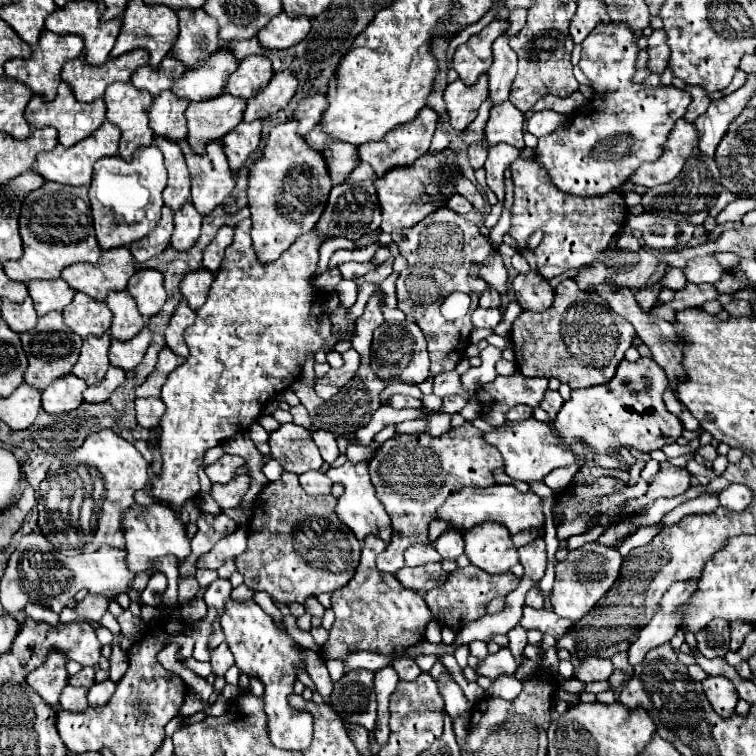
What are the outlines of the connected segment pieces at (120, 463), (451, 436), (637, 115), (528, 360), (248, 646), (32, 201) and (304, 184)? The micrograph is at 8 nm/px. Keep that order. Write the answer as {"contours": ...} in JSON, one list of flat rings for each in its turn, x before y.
{"contours":[[[101,430,91,434,79,450,73,452,75,462,91,464,93,468,99,468,103,482,105,482,105,491,101,512,98,512,98,526,103,532,103,540,108,540,108,545,113,548,123,548,125,546,125,536,121,530,121,516,123,512,135,502,133,494,137,490,143,490,149,476,147,476,147,460,141,456,141,452,121,436,117,436,113,430]],[[469,422,441,436,403,434,387,440,369,462,369,474,377,490,377,498,383,502,393,522,391,544,377,556,377,568,387,574,395,574,403,568,403,554,411,544,429,544,427,526,433,520,435,508,439,508,439,504,459,488,491,486,495,482,493,470,499,466,503,466,499,450,487,444,483,440,483,432]],[[615,22,595,28,595,32,591,32,591,36,587,36,587,40,583,42,579,68,593,82,595,96,587,104,587,108,581,108,573,114,573,120,565,128,565,132,561,132,559,128,549,136,539,138,539,144,535,148,537,152,535,160,541,164,541,168,547,170,551,182,561,192,573,194,573,196,603,196,619,188,631,176,631,172,639,168,641,162,655,162,661,156,663,144,673,124,685,116,687,106,691,102,691,96,685,90,679,90,675,86,643,88,643,84,631,82,635,74,637,52,639,50,637,50,635,34,627,32,623,24,615,24]],[[563,280,557,286,555,302,549,310,541,314,521,312,511,328,519,372,523,376,557,378,573,390,607,384,615,376,633,336,635,328,631,322,611,312,597,294,581,292,573,280]],[[229,598,221,616,221,628,225,632,225,642,229,644,229,650,235,656,235,666,239,668,239,674,247,678,257,678,265,686,265,714,271,742,285,750,303,751,308,748,313,737,313,717,306,711,293,710,287,702,287,698,293,694,297,668,305,668,301,648,285,630,279,630,273,618,265,614,253,600,239,602]],[[45,182,43,188,31,192,21,208,19,232,23,238,23,256,19,260,3,262,5,274,17,282,53,280,61,270,75,262,95,262,101,256,101,248,95,236,93,218,87,198,89,186,67,186,57,182]],[[287,120,271,128,265,140,261,158,251,164,249,188,247,188,247,200,249,200,249,210,251,210,251,240,253,240,255,254,263,266,277,260,301,234,307,234,309,230,315,228,319,216,325,210,331,188,333,184,327,176,327,166,321,152,315,152,313,148,305,144,305,140,301,140,301,136,297,134,295,120]]]}

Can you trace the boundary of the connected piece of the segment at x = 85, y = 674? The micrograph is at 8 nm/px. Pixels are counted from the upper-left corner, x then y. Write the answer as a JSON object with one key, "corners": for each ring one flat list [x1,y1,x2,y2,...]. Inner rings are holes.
{"corners":[[83,668,79,674,75,674,75,676,71,676,71,680,69,680,69,684,83,684,83,686,91,686,93,684,93,674,95,674,95,670,93,668]]}

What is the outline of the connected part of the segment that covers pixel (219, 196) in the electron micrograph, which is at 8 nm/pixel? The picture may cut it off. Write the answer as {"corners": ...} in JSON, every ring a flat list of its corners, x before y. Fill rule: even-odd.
{"corners":[[187,138,179,140,191,172,191,198,201,214,213,212,233,190,235,176,223,152,223,142,213,140,203,154,197,154]]}

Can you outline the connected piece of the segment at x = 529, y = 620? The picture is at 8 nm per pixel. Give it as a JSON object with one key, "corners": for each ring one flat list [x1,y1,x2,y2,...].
{"corners":[[525,608,525,610,523,610,521,626,527,628,527,630,539,628,543,634,551,634,555,640,559,640,559,638,563,636,563,632,567,632,569,628,575,626,575,622,563,620,563,618,559,618,555,612,545,612,545,610]]}

